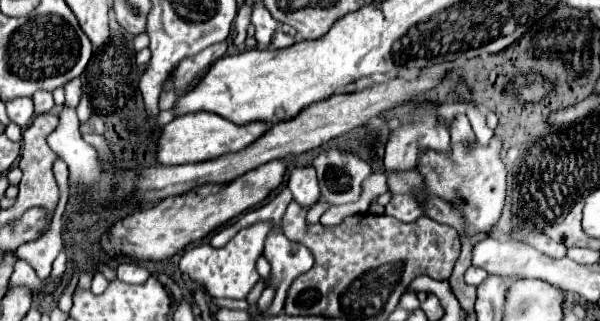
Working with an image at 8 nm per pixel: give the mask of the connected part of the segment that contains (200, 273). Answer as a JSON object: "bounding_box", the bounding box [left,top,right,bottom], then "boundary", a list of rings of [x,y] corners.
{"bounding_box":[180,223,274,299],"boundary":[[[254,223],[248,229],[240,229],[222,249],[214,249],[208,243],[200,243],[190,247],[190,251],[182,253],[180,271],[188,273],[192,281],[206,287],[212,297],[230,297],[230,299],[246,299],[250,289],[260,281],[256,271],[256,261],[264,251],[264,241],[268,233],[274,229],[274,223]]]}

